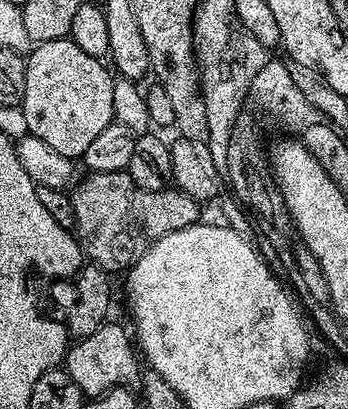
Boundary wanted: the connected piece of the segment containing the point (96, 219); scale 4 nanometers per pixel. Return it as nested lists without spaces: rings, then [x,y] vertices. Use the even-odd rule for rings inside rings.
[[[126,170],[88,173],[86,177],[70,191],[77,237],[86,261],[105,271],[130,270],[161,236],[169,236],[169,232],[200,221],[200,203],[181,189],[146,190],[138,186]]]

